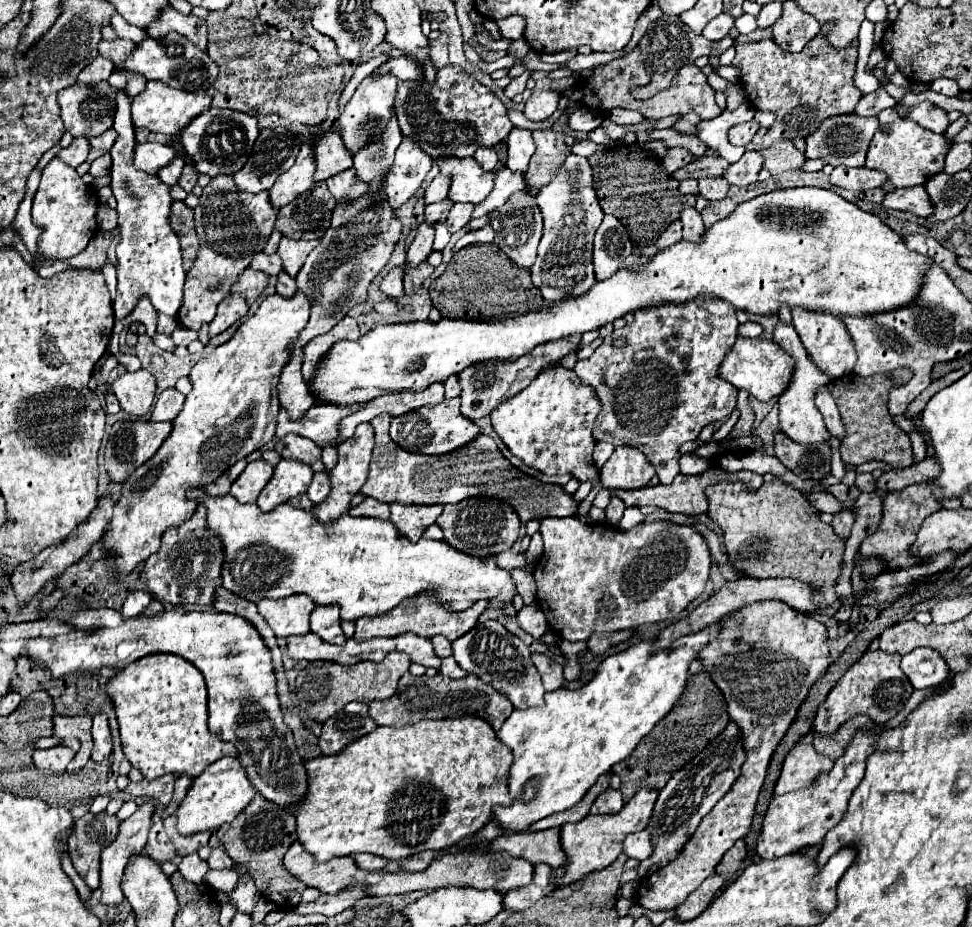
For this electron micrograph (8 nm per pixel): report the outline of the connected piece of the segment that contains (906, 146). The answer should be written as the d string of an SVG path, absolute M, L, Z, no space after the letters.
M904 117L878 127L866 155L866 167L884 171L888 181L892 181L896 187L914 187L924 185L932 175L944 169L946 153L948 147L944 135L930 133L928 129L916 125L916 121Z

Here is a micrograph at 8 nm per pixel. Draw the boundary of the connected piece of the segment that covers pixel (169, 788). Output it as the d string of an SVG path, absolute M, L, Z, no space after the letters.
M162 775L160 779L148 781L142 779L138 783L130 783L126 787L126 793L132 797L152 797L164 805L168 805L172 801L172 793L174 793L174 775Z

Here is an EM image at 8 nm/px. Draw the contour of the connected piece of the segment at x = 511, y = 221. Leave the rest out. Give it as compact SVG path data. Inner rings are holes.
M516 191L508 197L508 201L498 207L492 215L490 227L496 233L494 243L512 259L516 261L518 267L530 269L534 259L536 259L536 247L540 243L542 237L542 217L540 217L540 209L536 205L536 199L532 195L528 195L526 191Z

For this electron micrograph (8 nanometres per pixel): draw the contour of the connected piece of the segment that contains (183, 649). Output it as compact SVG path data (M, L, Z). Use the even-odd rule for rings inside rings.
M90 609L76 613L68 623L74 625L70 635L28 641L28 657L48 667L52 677L98 673L102 667L122 669L144 655L160 651L180 655L202 671L208 683L208 727L220 739L236 745L250 783L280 807L304 801L308 791L304 759L296 753L294 735L282 719L270 649L250 621L228 613L186 613L180 609L164 611L156 617L124 619L114 609ZM86 629L96 631L88 633Z

